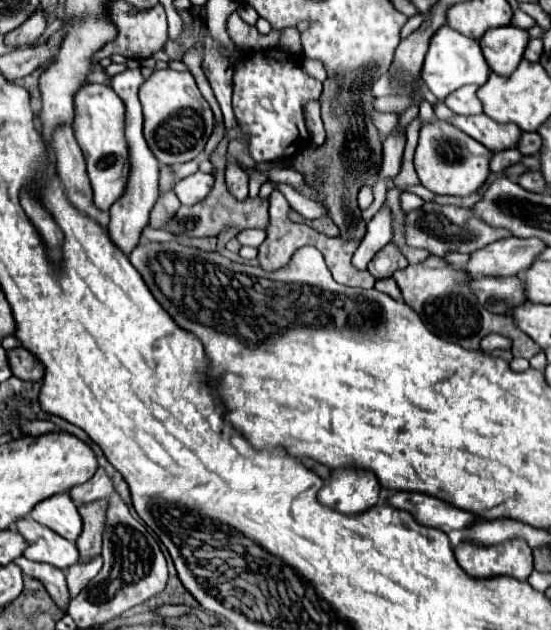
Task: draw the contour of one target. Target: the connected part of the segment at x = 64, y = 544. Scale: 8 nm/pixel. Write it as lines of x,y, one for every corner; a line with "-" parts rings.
18,521
18,529
26,539
36,539
34,543
30,543
30,547
24,551
24,557
30,561
40,561
40,563
48,563
54,565
58,569
66,569
74,563
78,563
80,555
74,543
66,541
64,537
60,537
58,533
54,533
52,529
36,523
36,521

